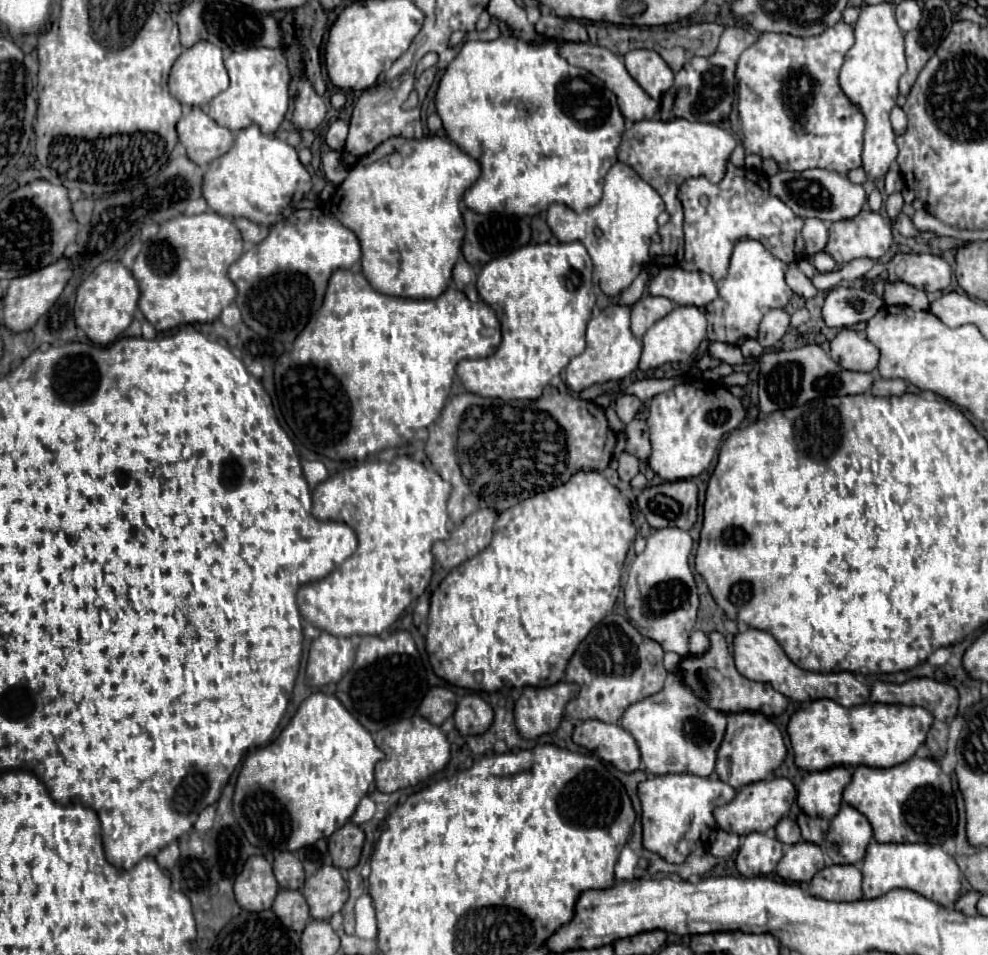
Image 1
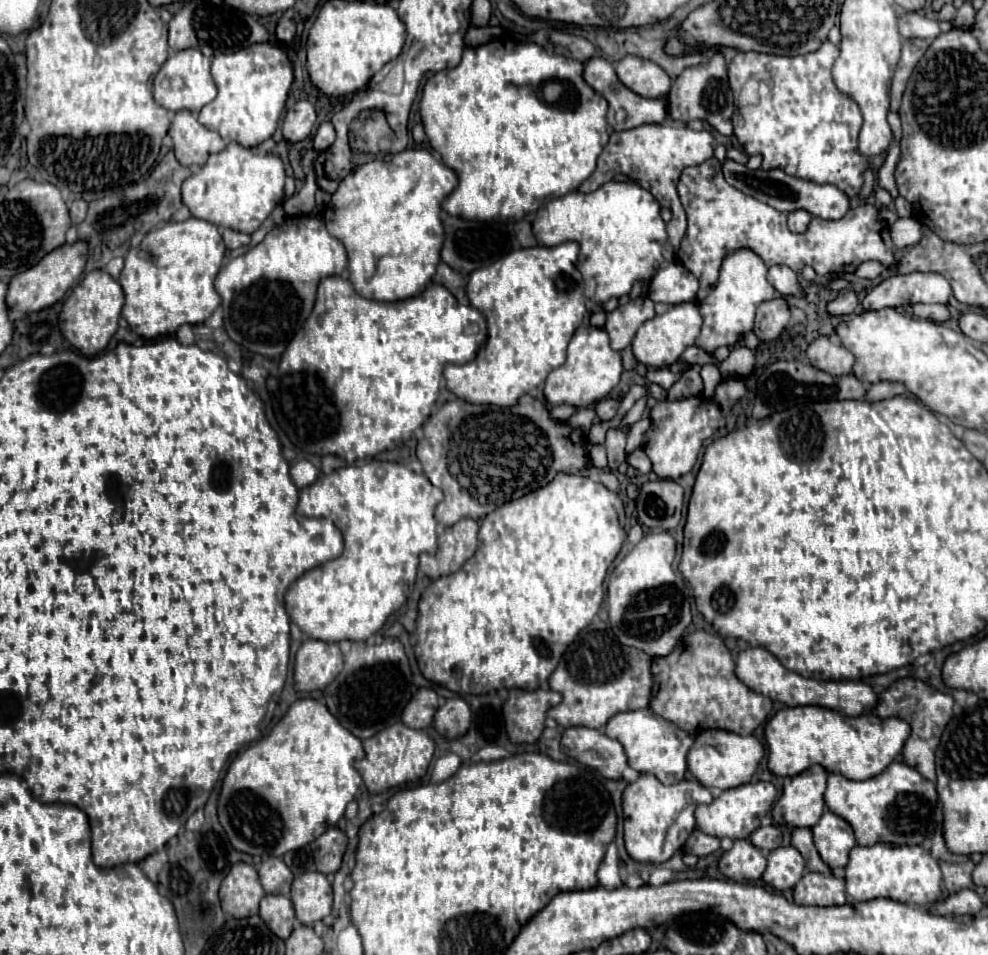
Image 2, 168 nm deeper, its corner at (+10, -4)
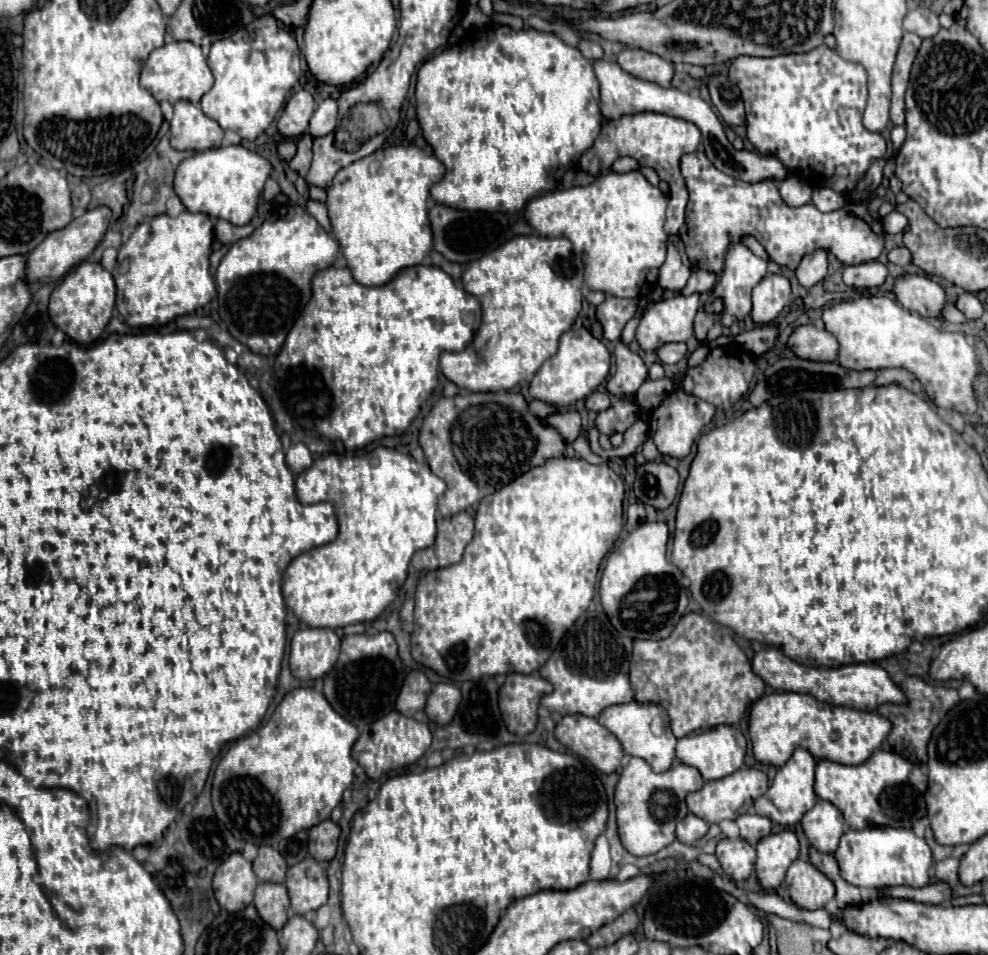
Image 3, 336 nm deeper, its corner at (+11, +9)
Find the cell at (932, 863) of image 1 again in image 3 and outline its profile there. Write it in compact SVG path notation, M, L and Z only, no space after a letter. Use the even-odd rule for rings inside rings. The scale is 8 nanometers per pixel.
M866 827L862 831L848 829L834 851L834 857L840 867L840 875L856 885L866 889L882 889L894 885L924 887L930 879L928 871L932 867L932 851L928 843L916 837L910 829L892 829L892 827Z

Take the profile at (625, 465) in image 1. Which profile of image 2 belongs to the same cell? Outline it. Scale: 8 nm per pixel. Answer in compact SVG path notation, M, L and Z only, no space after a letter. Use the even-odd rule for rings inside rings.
M609 430L607 432L607 440L605 440L605 448L607 448L607 458L609 458L609 470L617 474L619 464L625 462L625 440L627 434L623 430Z

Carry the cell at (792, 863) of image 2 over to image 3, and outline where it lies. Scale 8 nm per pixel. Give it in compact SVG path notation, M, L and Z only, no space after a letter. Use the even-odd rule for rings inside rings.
M792 831L764 837L756 845L756 877L764 889L776 889L784 881L790 863L798 859L798 839Z

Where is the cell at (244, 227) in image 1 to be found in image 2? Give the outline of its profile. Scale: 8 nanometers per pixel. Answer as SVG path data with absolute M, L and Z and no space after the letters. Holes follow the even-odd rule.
M229 228L223 230L223 238L225 238L225 246L229 250L235 250L235 248L251 244L251 236L249 234L243 234L243 232L237 232L237 230L229 230Z

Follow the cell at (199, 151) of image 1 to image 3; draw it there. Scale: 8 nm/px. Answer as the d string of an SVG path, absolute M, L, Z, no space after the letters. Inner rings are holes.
M178 101L170 121L170 145L178 151L206 151L220 147L224 137L222 127L206 117L198 105Z

